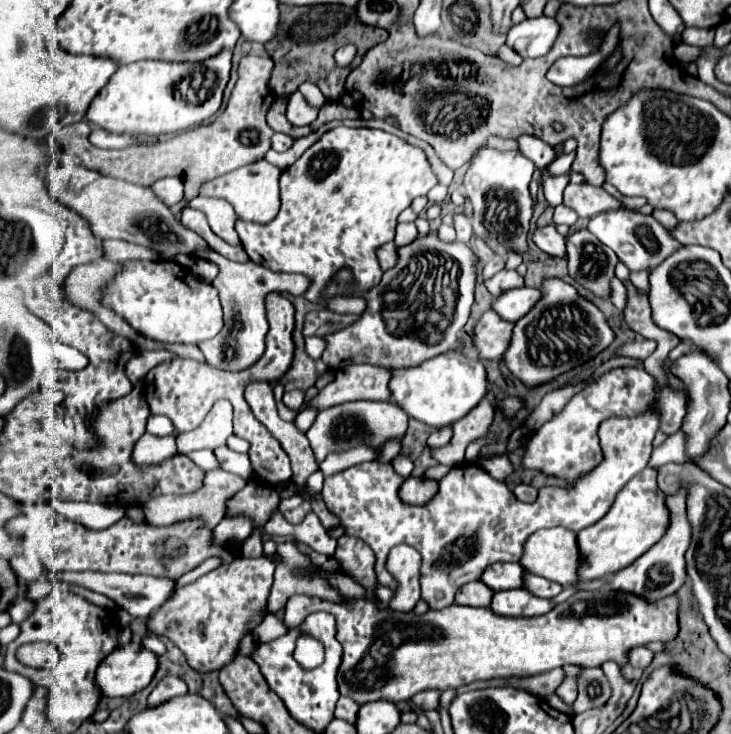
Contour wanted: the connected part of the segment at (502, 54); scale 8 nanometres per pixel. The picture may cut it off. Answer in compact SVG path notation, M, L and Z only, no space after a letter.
M503 45L499 51L497 51L497 57L499 59L503 59L505 63L509 63L509 65L513 65L513 67L517 67L517 65L521 65L521 57L511 49L511 47L507 47L507 45Z

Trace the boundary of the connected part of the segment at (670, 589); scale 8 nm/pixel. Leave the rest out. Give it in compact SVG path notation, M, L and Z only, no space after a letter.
M679 487L675 493L665 495L665 505L669 509L669 527L665 535L647 551L635 565L629 565L627 569L621 569L619 573L611 575L609 585L611 589L629 591L635 595L641 595L649 601L657 601L661 597L667 597L671 593L677 593L677 589L685 583L687 571L685 571L685 553L687 545L691 543L691 523L687 517L687 489Z

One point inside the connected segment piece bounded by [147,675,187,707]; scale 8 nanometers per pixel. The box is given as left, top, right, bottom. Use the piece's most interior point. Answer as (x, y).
(171, 686)

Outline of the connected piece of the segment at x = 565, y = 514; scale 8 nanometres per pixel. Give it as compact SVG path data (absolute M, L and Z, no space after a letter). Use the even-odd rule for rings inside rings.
M657 413L603 421L599 427L601 449L605 453L601 465L579 477L571 487L541 487L541 495L535 503L519 501L503 481L493 479L477 463L453 467L439 481L439 493L425 505L403 505L397 497L403 479L393 471L391 463L379 461L361 463L325 479L321 495L325 507L339 517L345 535L355 535L373 549L377 557L375 573L380 584L395 589L395 579L386 569L387 555L395 545L407 543L417 549L423 557L421 597L431 609L443 609L453 605L457 589L469 581L477 581L487 565L497 561L519 561L525 539L537 529L567 527L577 533L597 523L611 509L623 485L645 469L657 429Z

